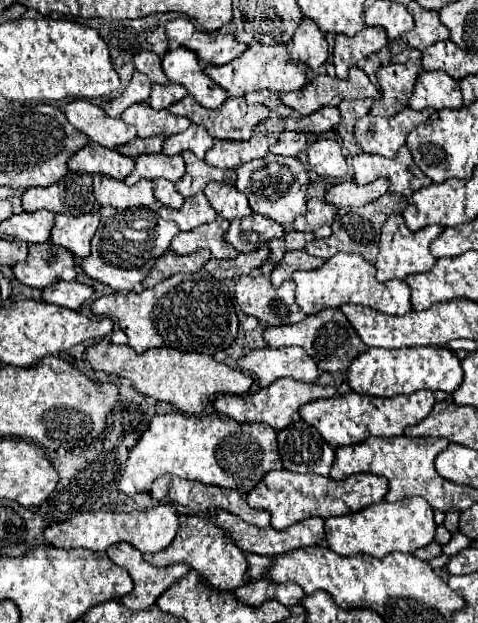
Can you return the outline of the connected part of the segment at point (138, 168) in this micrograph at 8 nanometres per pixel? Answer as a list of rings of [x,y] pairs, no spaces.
[[[163,152],[159,154],[143,154],[135,160],[135,170],[131,176],[125,178],[127,186],[137,184],[141,178],[157,180],[167,178],[171,182],[177,182],[185,174],[185,164],[181,156],[167,156]]]

